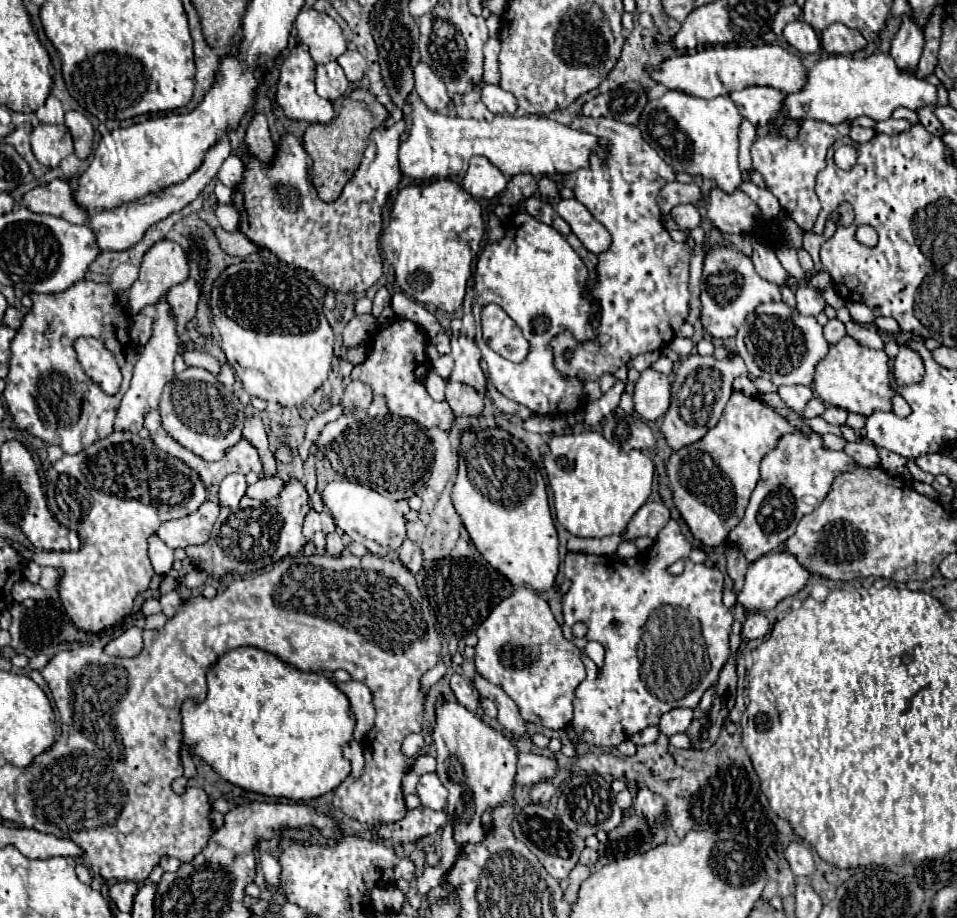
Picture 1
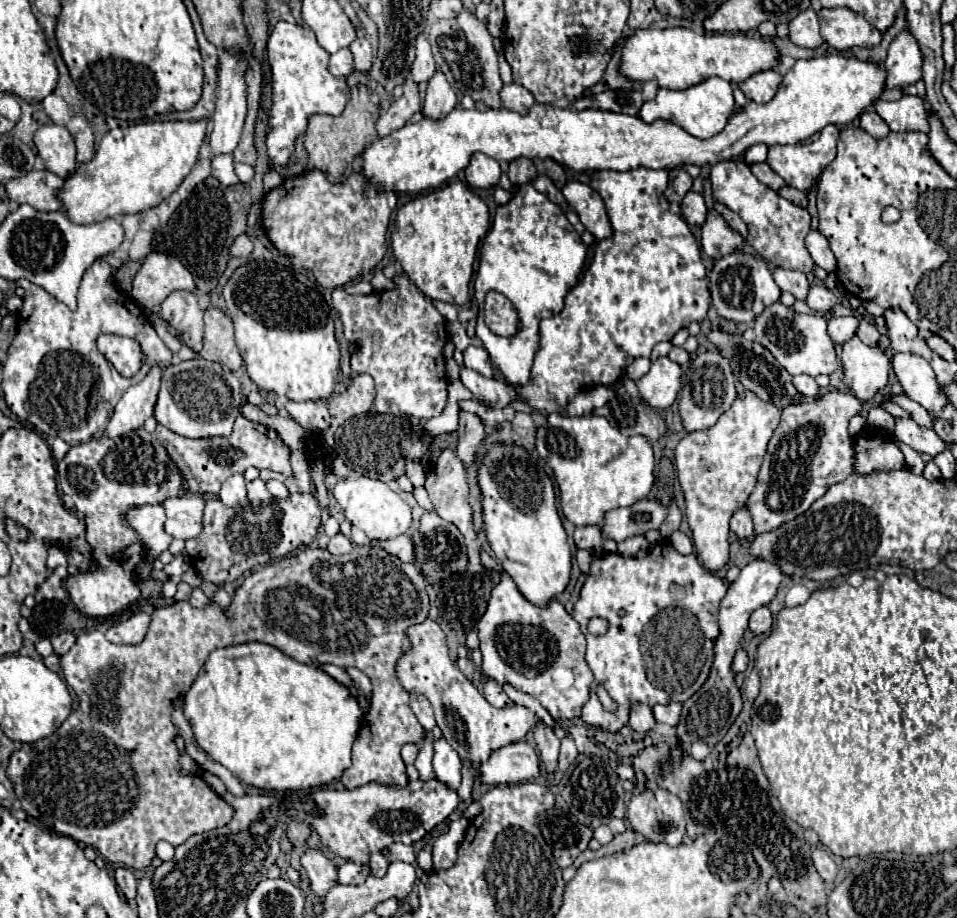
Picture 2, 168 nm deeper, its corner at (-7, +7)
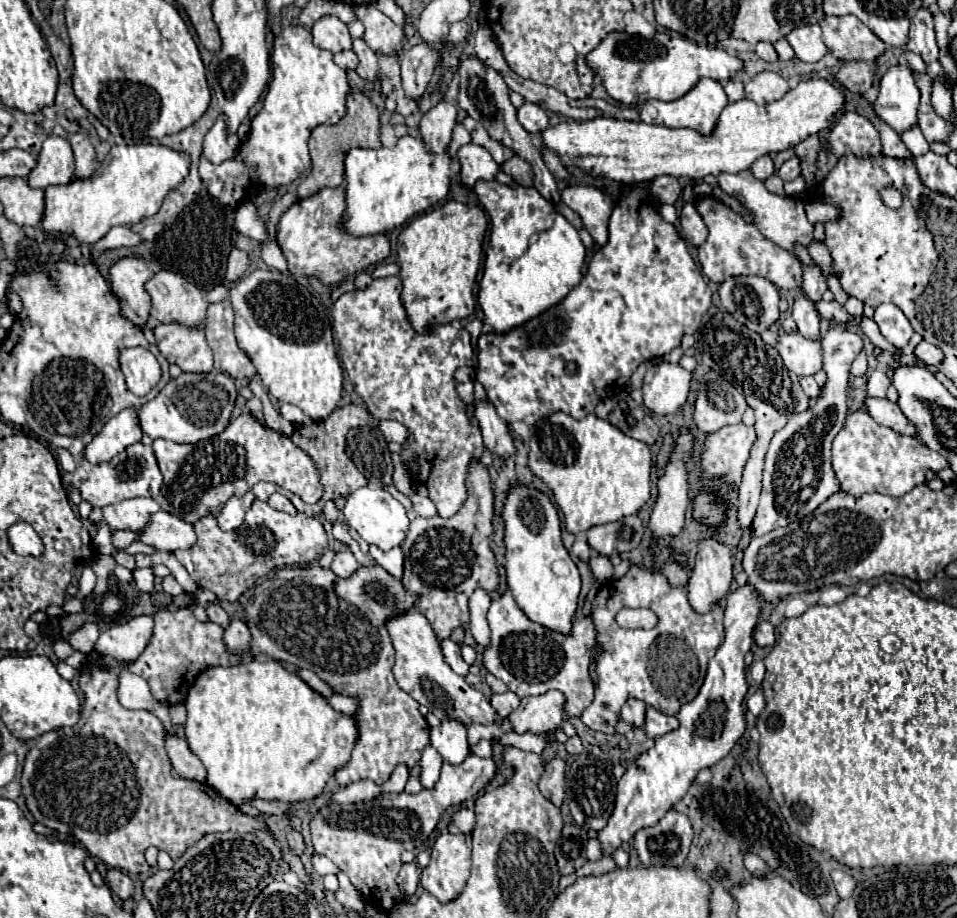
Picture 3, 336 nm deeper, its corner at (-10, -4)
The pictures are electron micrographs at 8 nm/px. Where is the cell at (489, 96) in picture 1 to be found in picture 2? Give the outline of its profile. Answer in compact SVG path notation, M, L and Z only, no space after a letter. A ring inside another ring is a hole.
M504 84L502 90L500 90L500 100L502 100L502 106L508 108L508 110L514 110L514 112L528 112L528 108L532 104L536 104L534 96L520 84Z

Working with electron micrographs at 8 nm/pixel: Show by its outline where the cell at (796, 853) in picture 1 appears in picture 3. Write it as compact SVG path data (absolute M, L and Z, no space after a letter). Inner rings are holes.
M833 871L831 873L831 879L833 879L833 883L835 883L835 889L839 891L839 897L841 899L847 899L847 897L851 897L851 893L853 893L853 887L857 885L855 883L855 879L851 877L851 875L847 875L845 871Z

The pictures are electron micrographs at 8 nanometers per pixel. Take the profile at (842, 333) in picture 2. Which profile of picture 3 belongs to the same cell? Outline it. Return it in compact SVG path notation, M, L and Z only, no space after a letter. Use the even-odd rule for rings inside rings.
M845 327L829 329L821 337L823 371L827 373L827 383L815 405L799 415L793 415L769 443L763 469L763 493L751 525L753 535L765 535L807 517L825 499L839 491L839 481L835 479L831 467L831 439L839 433L839 427L843 427L843 419L847 415L847 377L851 363L861 349L861 337Z

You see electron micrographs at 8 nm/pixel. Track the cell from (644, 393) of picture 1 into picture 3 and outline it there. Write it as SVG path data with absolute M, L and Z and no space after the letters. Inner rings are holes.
M659 363L647 371L643 383L645 407L653 413L675 413L687 399L691 385L691 373L681 365Z

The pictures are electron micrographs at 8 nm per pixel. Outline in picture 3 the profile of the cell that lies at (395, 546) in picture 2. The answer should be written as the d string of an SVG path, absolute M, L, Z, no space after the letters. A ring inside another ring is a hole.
M371 545L369 553L373 557L373 561L383 567L387 573L391 573L393 577L401 577L403 575L403 551L401 547L393 547L391 551L381 551L379 547Z

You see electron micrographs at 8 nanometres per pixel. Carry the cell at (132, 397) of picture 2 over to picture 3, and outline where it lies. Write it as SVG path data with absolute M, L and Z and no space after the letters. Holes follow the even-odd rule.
M125 409L109 419L103 429L93 437L93 441L85 447L83 457L93 463L107 463L125 447L141 441L143 433L139 431L139 421L135 419L135 409Z

